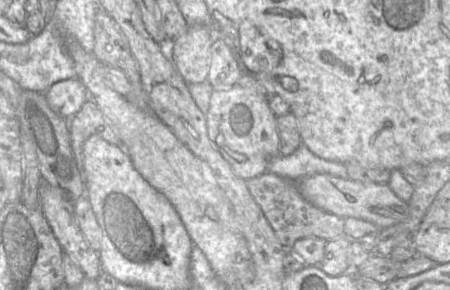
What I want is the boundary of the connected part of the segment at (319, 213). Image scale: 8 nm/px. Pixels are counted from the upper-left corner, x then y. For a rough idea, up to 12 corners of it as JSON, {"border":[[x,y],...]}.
{"border":[[296,180],[246,181],[286,249],[344,235],[345,219],[308,202]]}

